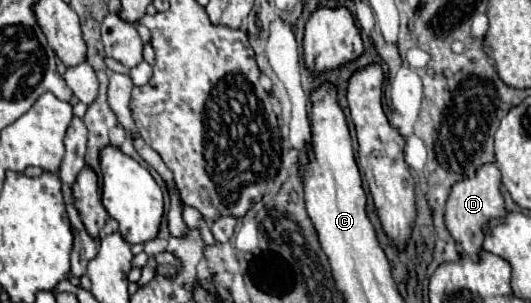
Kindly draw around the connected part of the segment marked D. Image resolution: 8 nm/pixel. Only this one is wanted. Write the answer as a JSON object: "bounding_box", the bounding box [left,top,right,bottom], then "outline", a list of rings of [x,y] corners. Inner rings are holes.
{"bounding_box":[445,163,505,259],"outline":[[[483,163],[471,179],[457,181],[447,197],[445,203],[445,225],[453,239],[463,247],[467,255],[473,255],[477,259],[481,251],[481,239],[483,239],[483,225],[487,225],[489,219],[505,215],[505,203],[501,195],[501,173],[495,163]]]}

